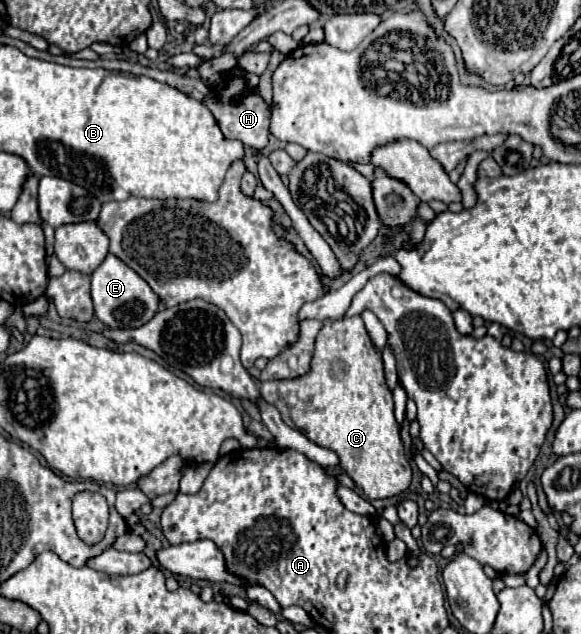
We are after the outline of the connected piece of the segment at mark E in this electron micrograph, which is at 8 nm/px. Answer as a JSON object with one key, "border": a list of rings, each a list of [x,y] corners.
{"border":[[[111,253],[91,275],[91,297],[95,303],[97,319],[111,329],[141,327],[147,321],[151,321],[151,317],[157,313],[159,307],[159,297],[153,293],[147,281],[143,281],[131,267],[127,267],[121,259],[117,259]]]}

